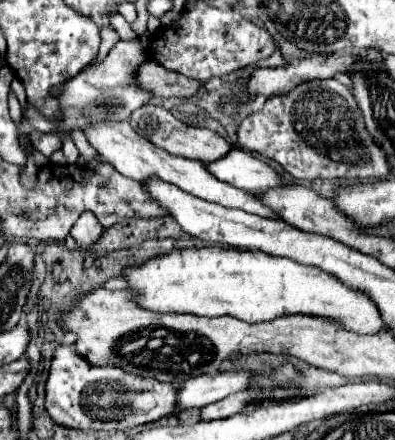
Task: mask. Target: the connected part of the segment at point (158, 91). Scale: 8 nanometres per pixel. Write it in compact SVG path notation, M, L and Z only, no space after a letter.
M151 59L137 67L135 81L143 91L149 91L151 97L193 97L201 87L199 81L187 79L175 71L167 71L163 65L155 65Z

